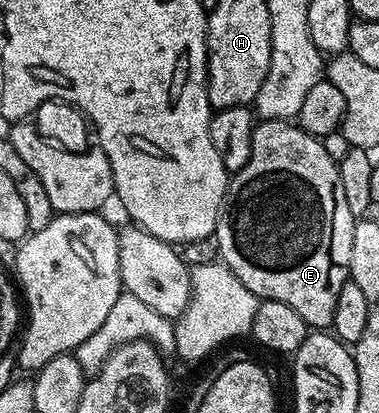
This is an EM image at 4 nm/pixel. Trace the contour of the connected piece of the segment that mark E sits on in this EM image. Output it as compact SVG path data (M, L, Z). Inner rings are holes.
M278 120L257 121L252 127L252 155L248 163L241 170L235 171L231 175L228 184L228 194L224 197L224 208L220 211L220 222L216 225L214 241L219 257L222 262L230 268L242 280L246 286L259 300L278 300L282 304L290 304L302 320L310 328L328 328L331 327L334 320L334 304L338 304L338 292L342 292L342 284L350 281L350 248L354 248L354 228L356 227L357 215L350 212L346 205L346 195L342 189L342 176L337 162L326 152L323 141L315 138L313 134L307 134L305 130L300 129L299 125L291 121L279 122Z

